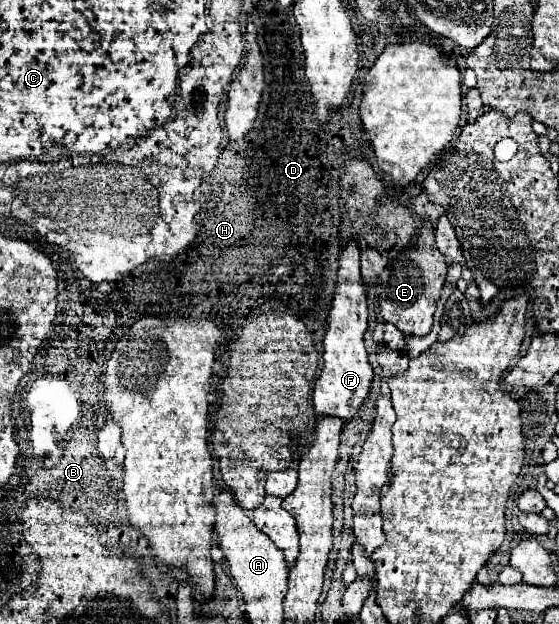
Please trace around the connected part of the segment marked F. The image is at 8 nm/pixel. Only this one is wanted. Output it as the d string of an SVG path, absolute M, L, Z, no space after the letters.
M349 243L341 253L333 307L329 311L327 323L329 327L323 339L325 363L323 363L321 377L315 383L313 405L315 405L317 417L333 415L333 417L339 417L343 423L349 423L359 415L363 401L371 393L371 381L373 381L373 369L367 361L364 344L364 334L367 329L367 293L361 281L359 247L355 243Z

